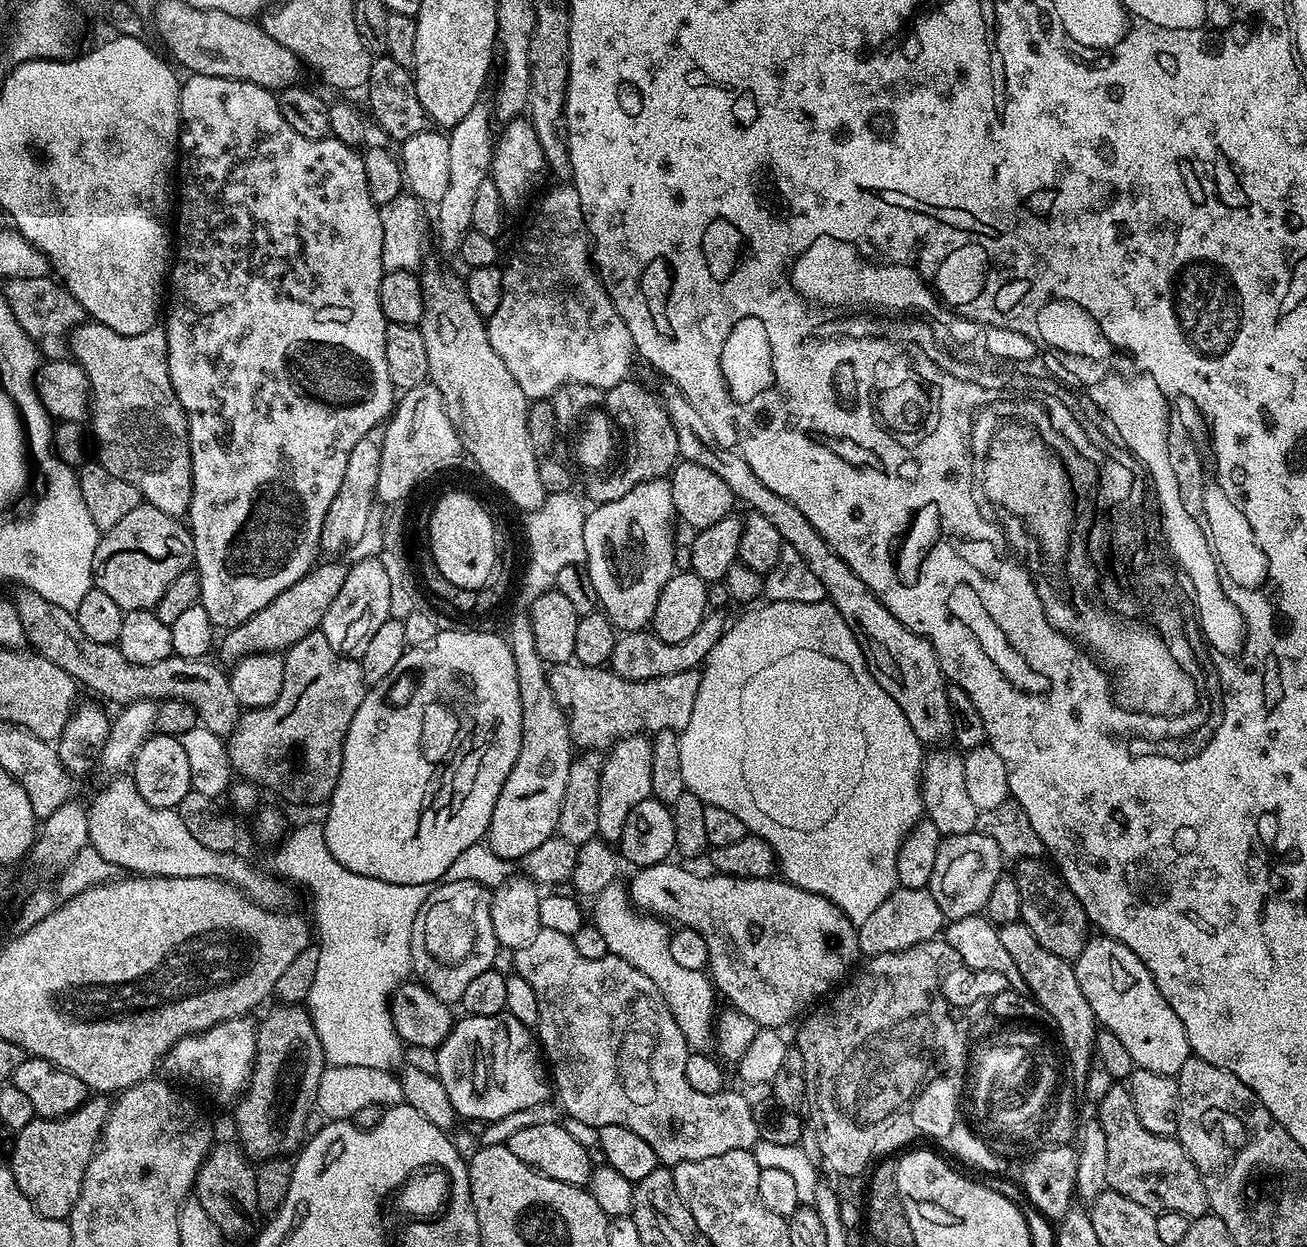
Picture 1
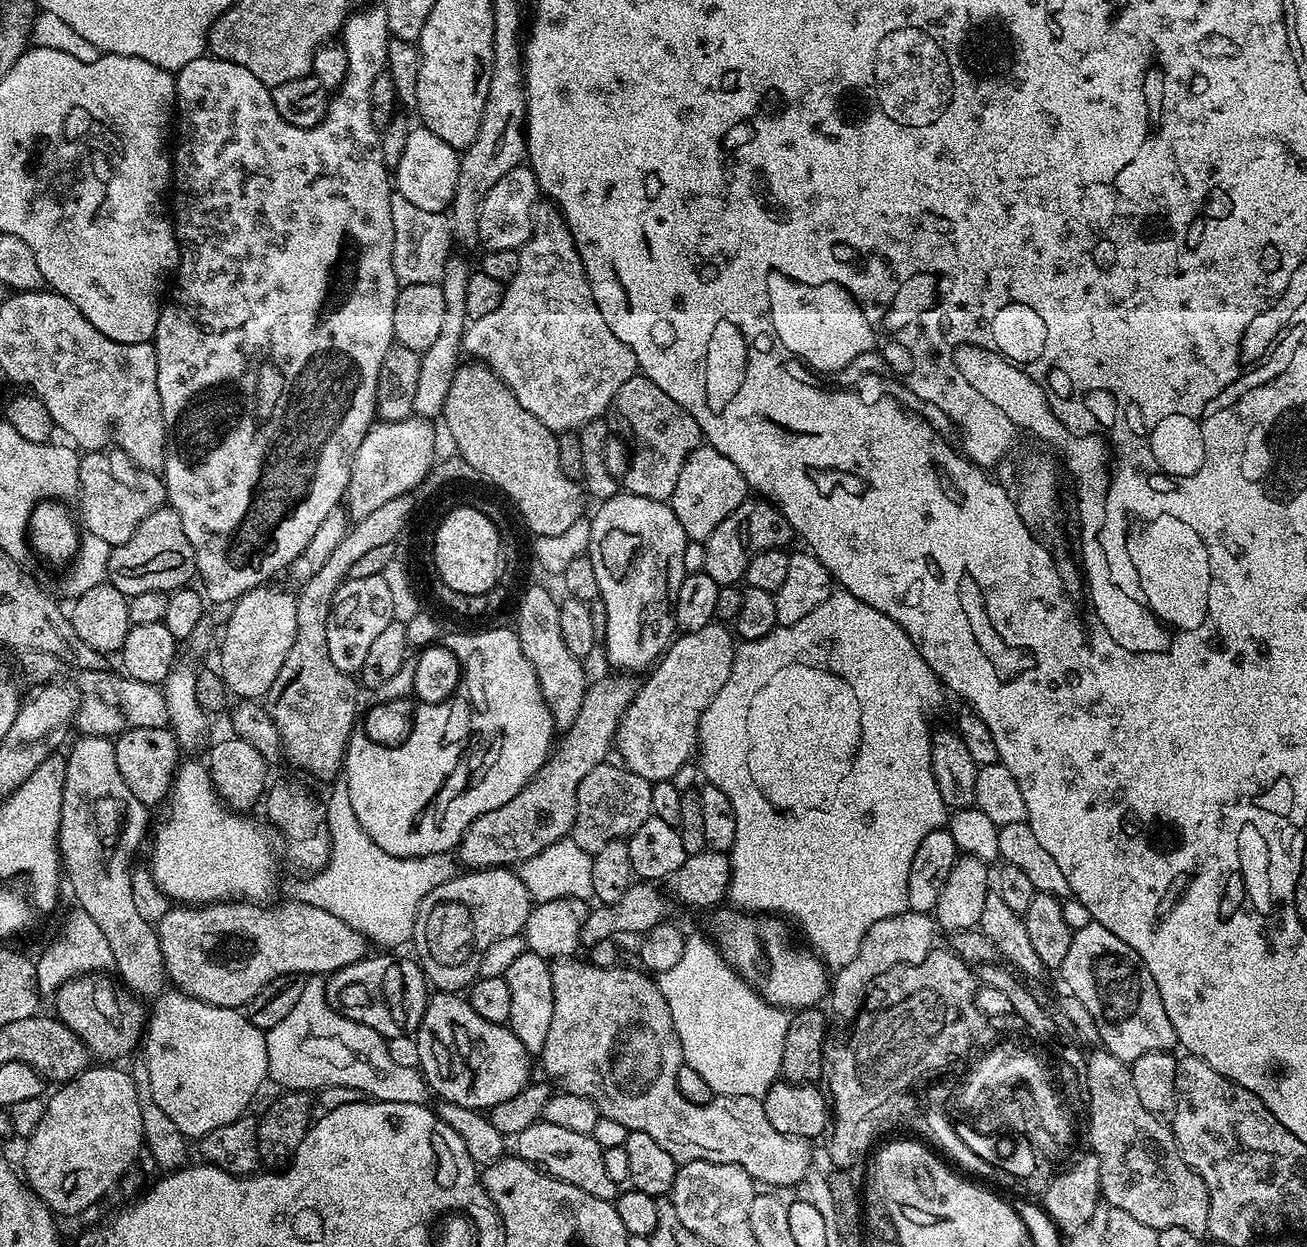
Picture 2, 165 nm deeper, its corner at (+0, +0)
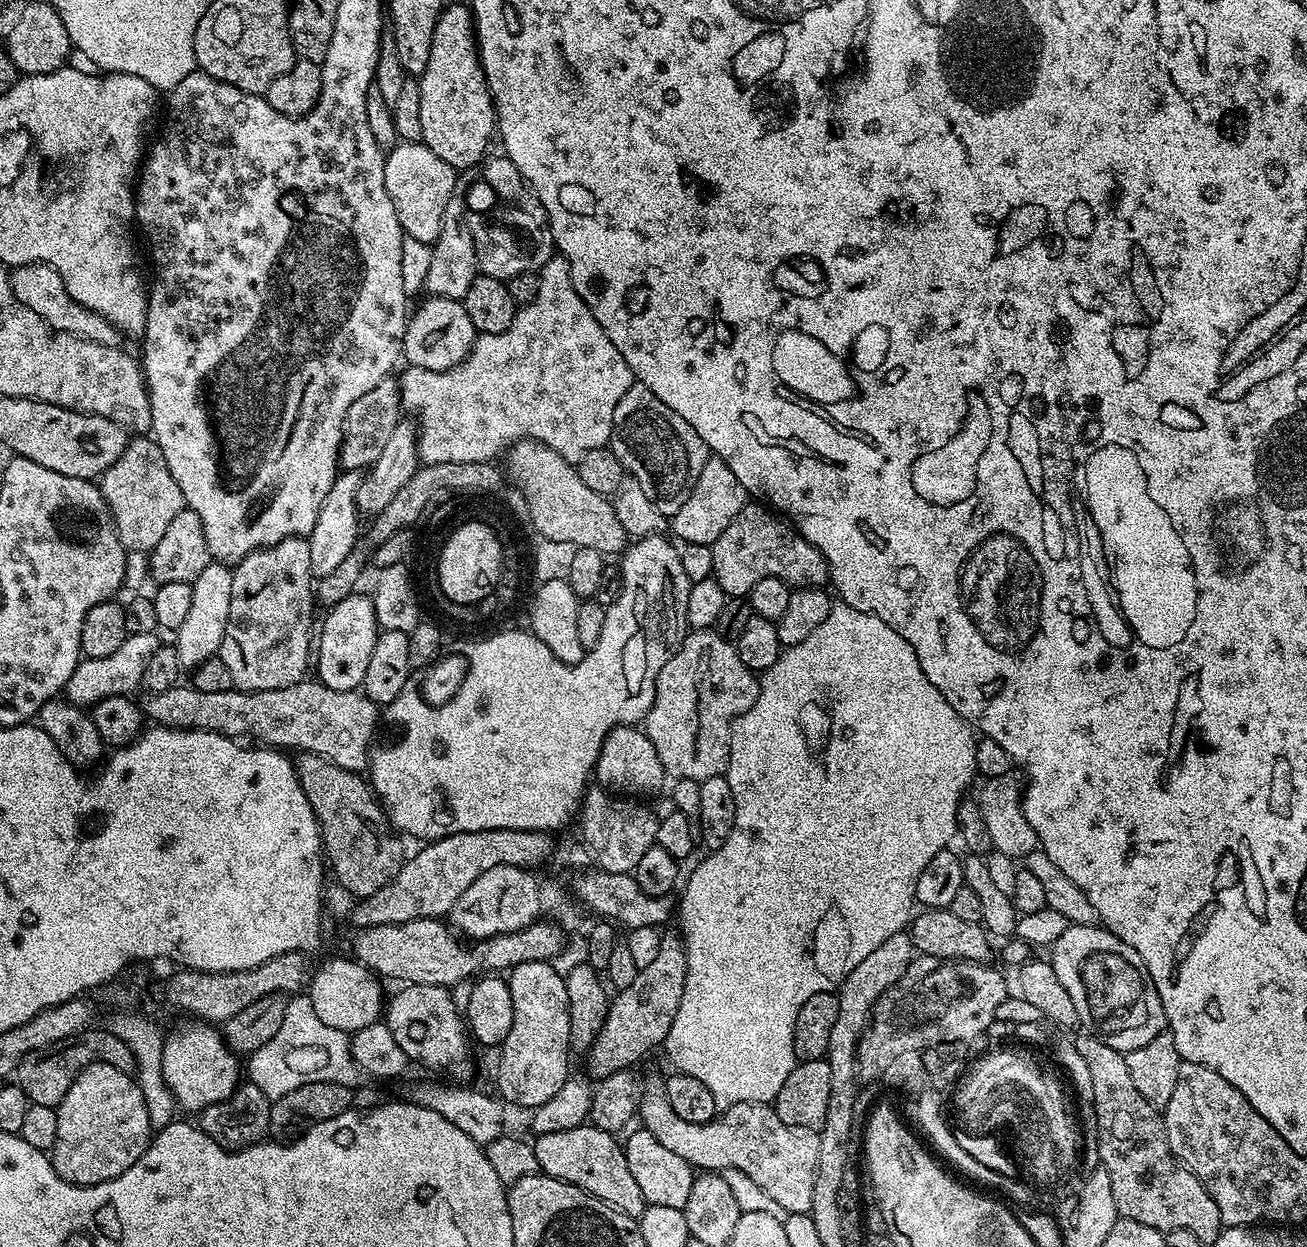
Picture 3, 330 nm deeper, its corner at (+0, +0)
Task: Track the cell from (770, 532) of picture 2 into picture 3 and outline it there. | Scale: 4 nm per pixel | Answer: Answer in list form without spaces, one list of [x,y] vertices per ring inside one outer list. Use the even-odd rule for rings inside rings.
[[[745,504],[742,510],[738,510],[734,522],[722,530],[722,538],[711,544],[711,579],[722,586],[725,597],[747,597],[754,582],[762,582],[762,578],[771,576],[782,578],[793,589],[824,588],[830,580],[824,555],[810,542],[806,542],[806,538],[787,519],[781,518],[771,507],[760,504]]]

